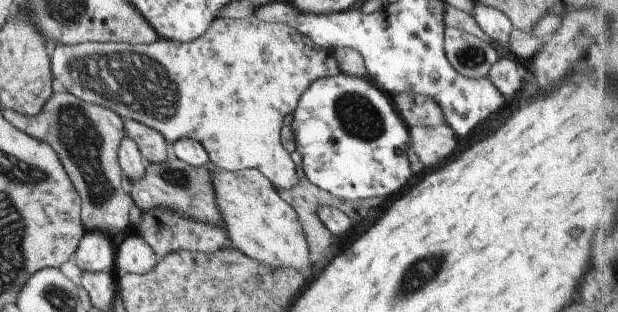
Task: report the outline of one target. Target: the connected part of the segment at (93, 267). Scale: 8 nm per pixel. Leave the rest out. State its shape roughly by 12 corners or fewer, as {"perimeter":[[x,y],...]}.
{"perimeter":[[85,232],[70,261],[82,271],[113,271],[114,236]]}

